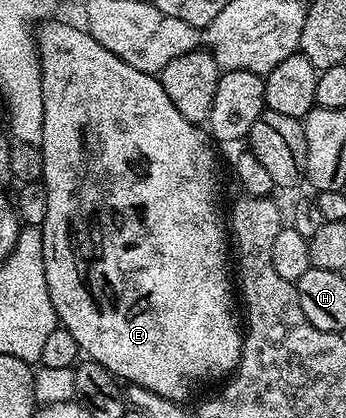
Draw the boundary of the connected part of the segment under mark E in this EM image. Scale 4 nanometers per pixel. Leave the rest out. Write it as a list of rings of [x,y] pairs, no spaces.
[[[59,17],[43,20],[35,28],[36,52],[40,54],[40,72],[42,73],[42,105],[44,106],[44,128],[42,129],[42,141],[39,146],[44,153],[44,178],[42,180],[48,191],[48,208],[46,209],[46,221],[42,228],[44,232],[44,272],[46,273],[46,285],[50,289],[50,301],[56,310],[56,318],[68,332],[78,341],[81,352],[89,360],[105,366],[106,369],[125,384],[134,383],[142,385],[142,389],[150,389],[162,397],[175,401],[187,400],[188,379],[220,379],[231,376],[240,363],[240,354],[244,348],[244,336],[242,334],[242,323],[238,318],[238,311],[232,308],[232,295],[234,299],[234,283],[228,280],[228,267],[230,263],[230,239],[226,234],[226,223],[220,220],[220,211],[216,208],[216,155],[212,152],[213,140],[203,126],[186,121],[178,109],[174,109],[174,101],[166,97],[166,89],[162,89],[159,78],[154,75],[142,73],[142,69],[134,69],[134,65],[126,65],[122,57],[114,57],[110,49],[98,45],[94,37],[83,26],[75,27],[72,23],[63,23]]]

